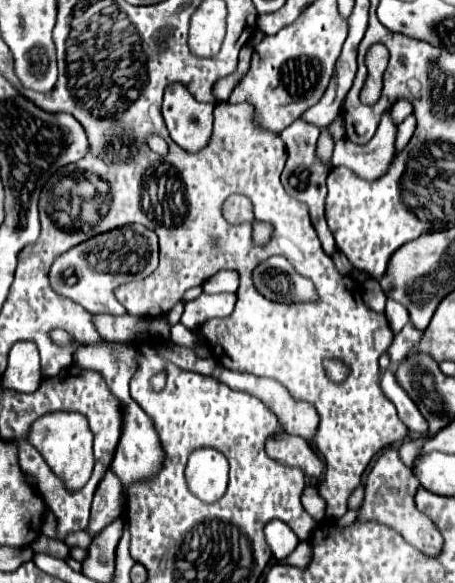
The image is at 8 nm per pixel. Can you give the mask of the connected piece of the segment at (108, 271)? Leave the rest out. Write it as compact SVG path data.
M126 224L126 226L120 226L120 228L114 228L110 232L104 232L104 234L98 234L82 244L76 244L72 246L68 252L60 254L54 264L50 266L50 272L48 272L48 280L52 284L52 288L64 296L64 298L70 298L72 302L80 304L82 308L86 308L90 314L114 314L114 316L122 316L126 314L126 310L122 308L122 304L116 304L116 298L114 298L114 288L124 284L124 282L132 282L132 280L142 280L146 276L150 276L158 266L158 236L148 230L146 226L140 226L140 224Z

